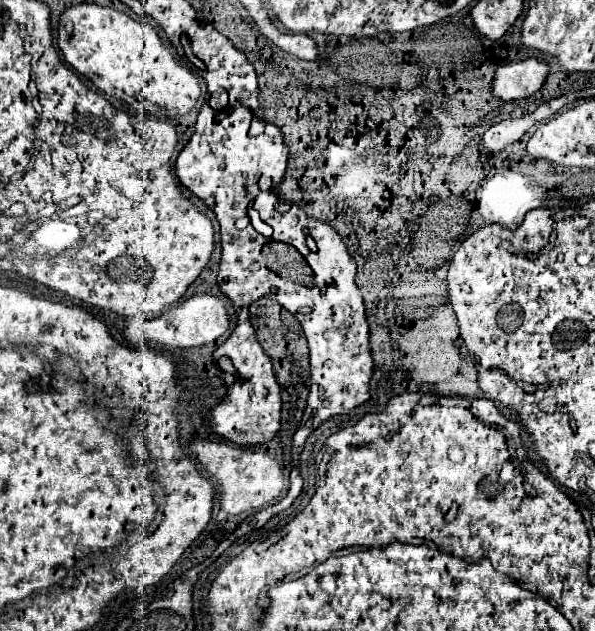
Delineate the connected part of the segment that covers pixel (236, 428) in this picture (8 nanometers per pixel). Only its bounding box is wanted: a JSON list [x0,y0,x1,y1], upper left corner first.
[207,311,281,447]

